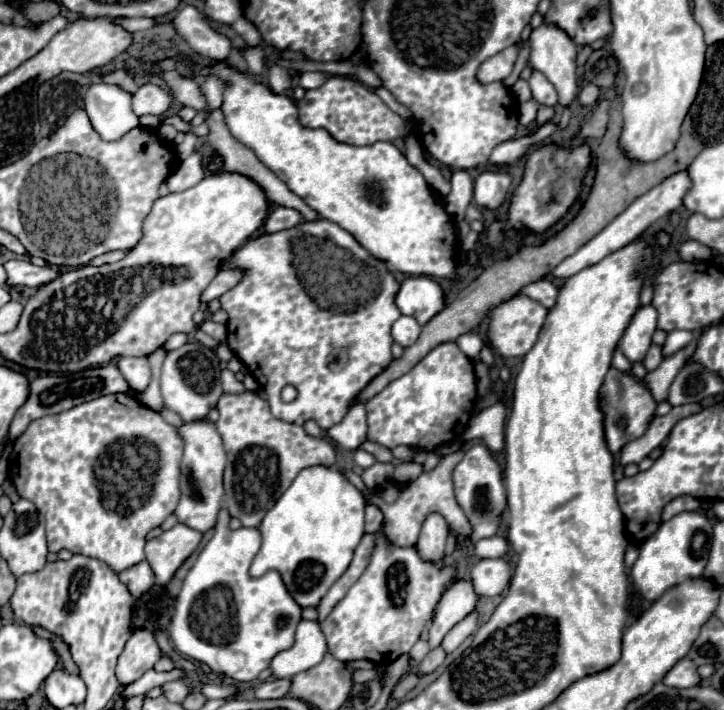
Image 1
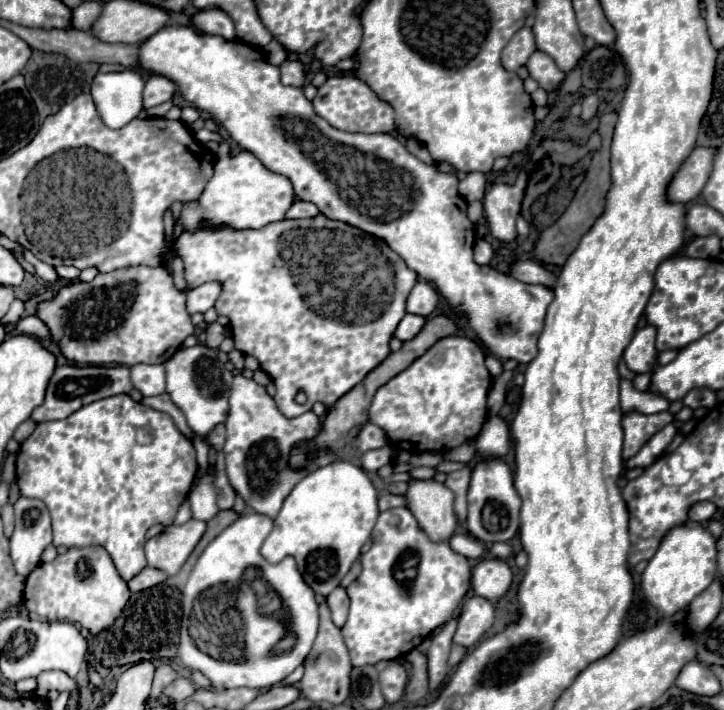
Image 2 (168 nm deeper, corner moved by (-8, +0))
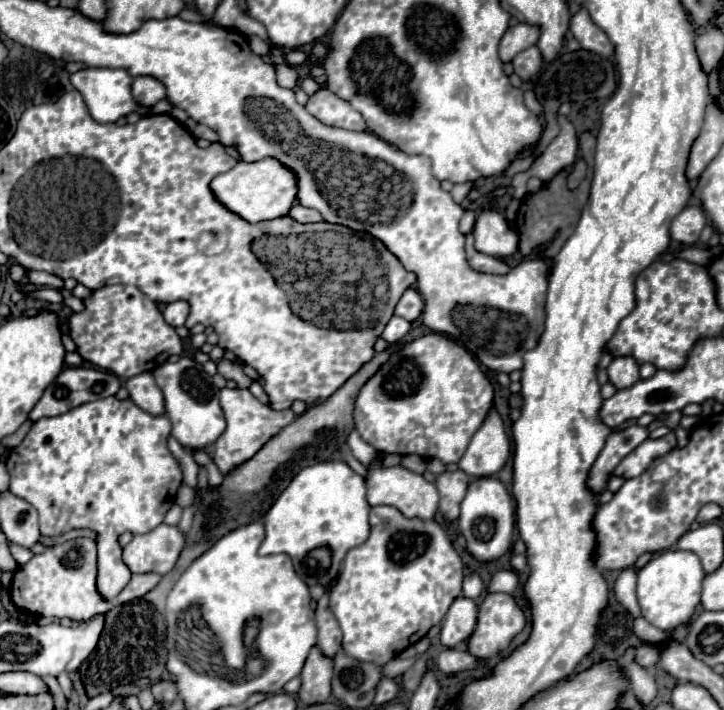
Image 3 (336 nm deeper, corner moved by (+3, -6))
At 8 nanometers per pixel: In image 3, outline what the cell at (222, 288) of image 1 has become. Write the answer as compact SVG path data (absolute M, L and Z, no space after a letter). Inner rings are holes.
M173 301L169 305L165 305L163 309L163 317L169 325L173 327L179 327L179 325L185 325L187 317L189 317L189 303L187 301Z

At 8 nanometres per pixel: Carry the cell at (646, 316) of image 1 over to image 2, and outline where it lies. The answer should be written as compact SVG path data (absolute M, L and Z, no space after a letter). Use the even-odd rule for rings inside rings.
M646 325L642 329L636 331L636 335L632 337L630 345L624 349L624 355L626 357L626 365L630 371L634 373L650 373L654 369L654 363L656 363L656 347L654 347L654 341L656 341L656 329Z

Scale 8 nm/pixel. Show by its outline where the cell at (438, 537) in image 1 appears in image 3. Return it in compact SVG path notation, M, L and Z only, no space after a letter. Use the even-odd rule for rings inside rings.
M381 457L377 465L367 475L367 501L369 505L391 505L397 507L405 517L423 519L429 521L435 517L439 509L439 491L435 483L429 483L423 479L423 475L417 475L405 467L381 467Z

